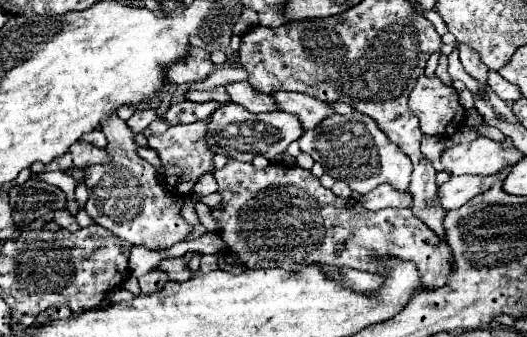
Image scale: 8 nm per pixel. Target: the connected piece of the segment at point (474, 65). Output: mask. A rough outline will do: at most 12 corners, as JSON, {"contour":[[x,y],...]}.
{"contour":[[457,44],[463,68],[487,82],[489,68],[467,44]]}

